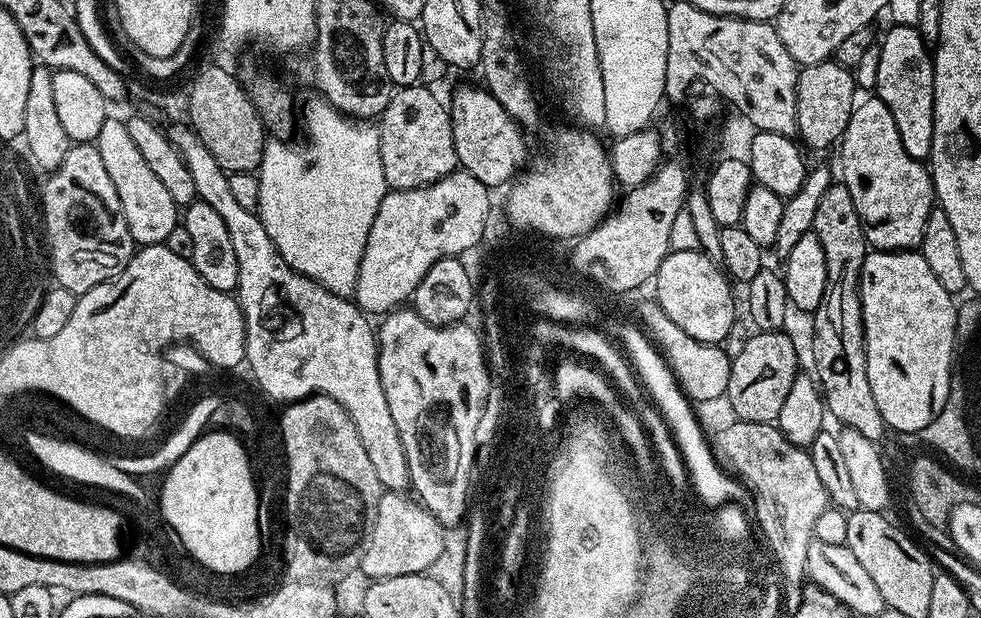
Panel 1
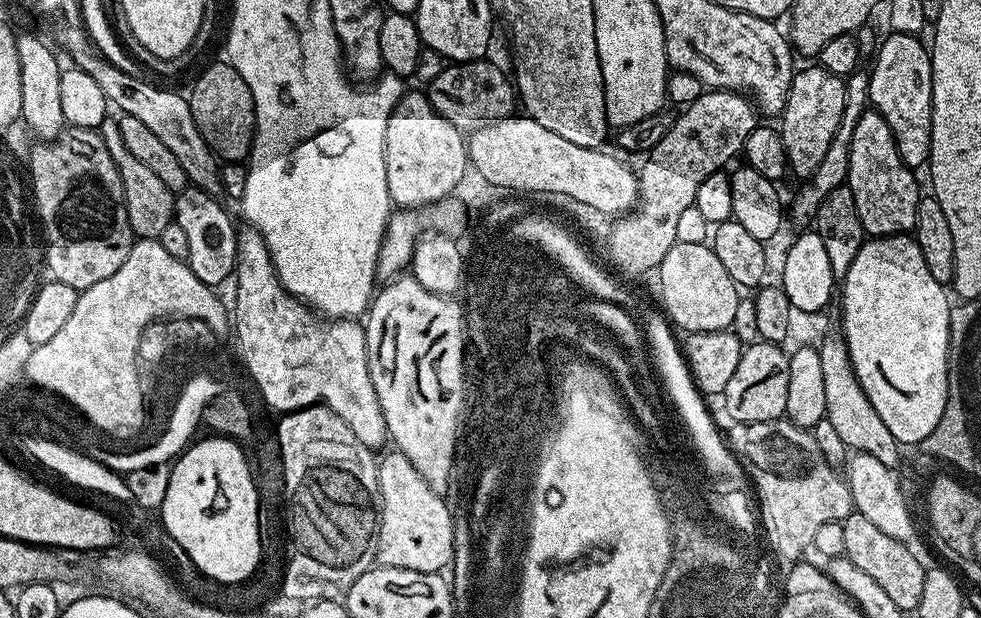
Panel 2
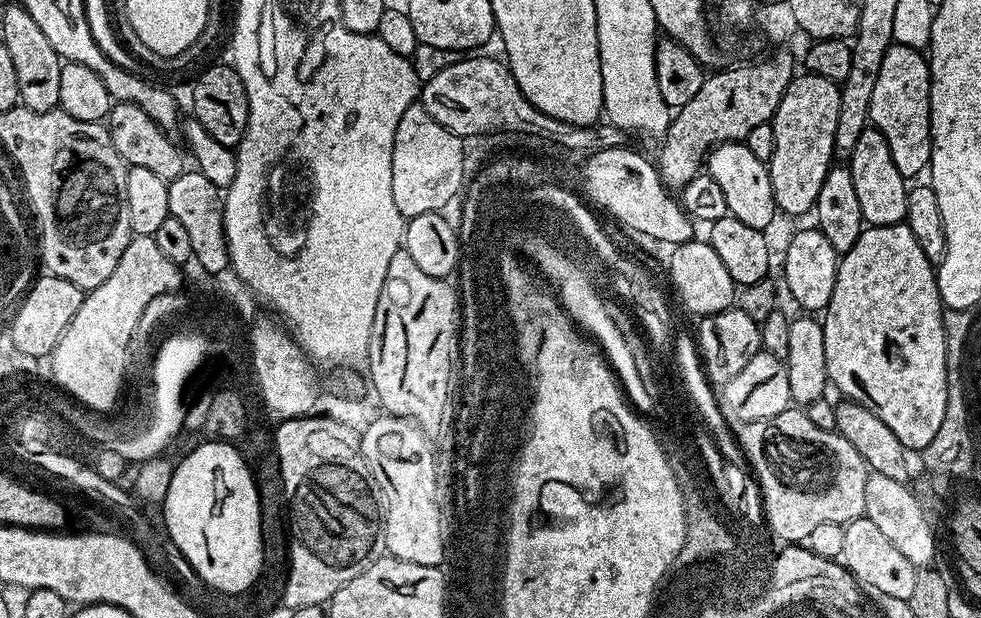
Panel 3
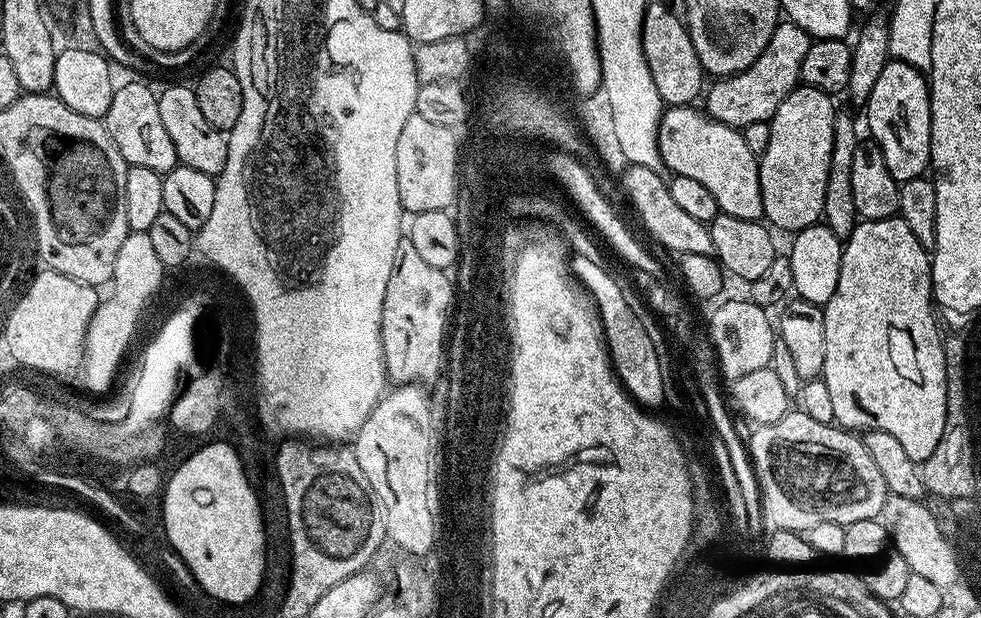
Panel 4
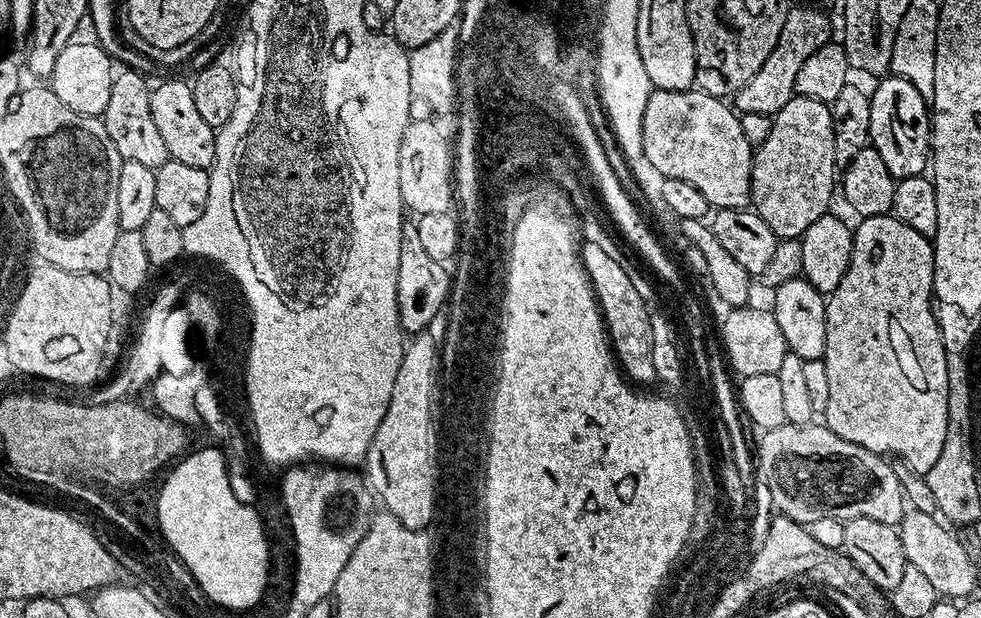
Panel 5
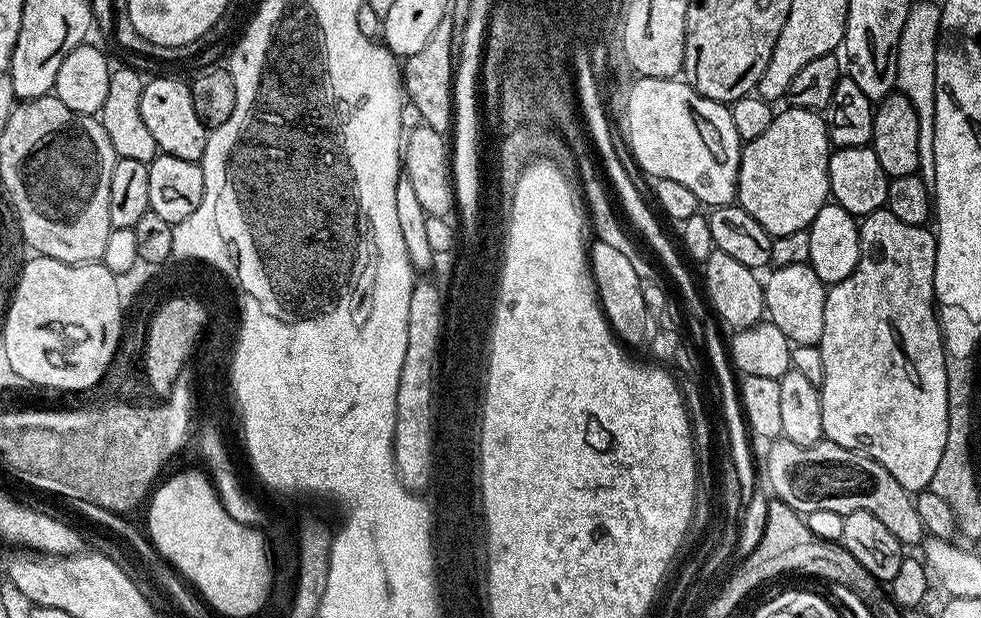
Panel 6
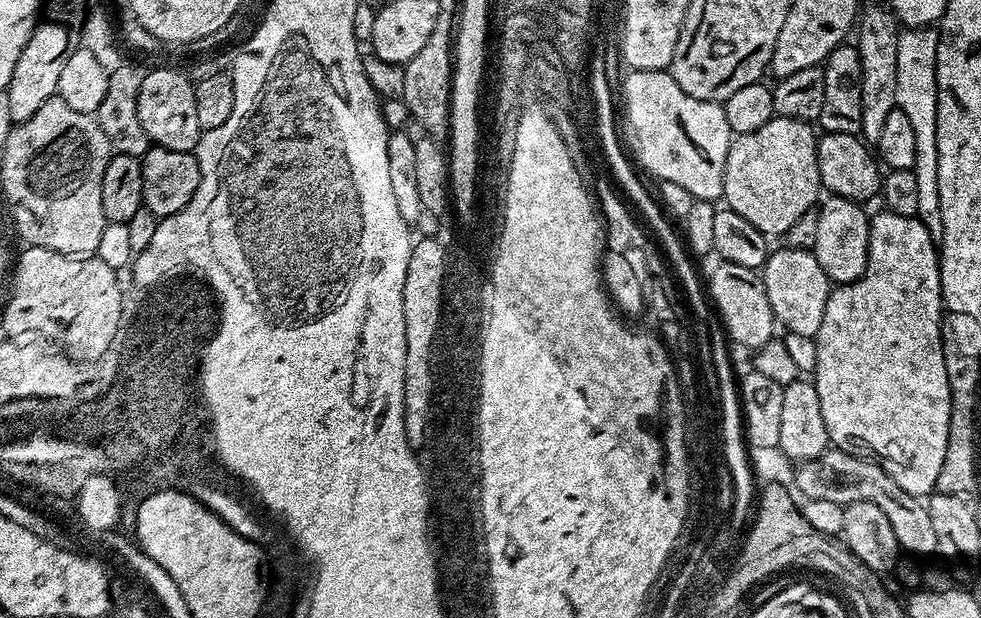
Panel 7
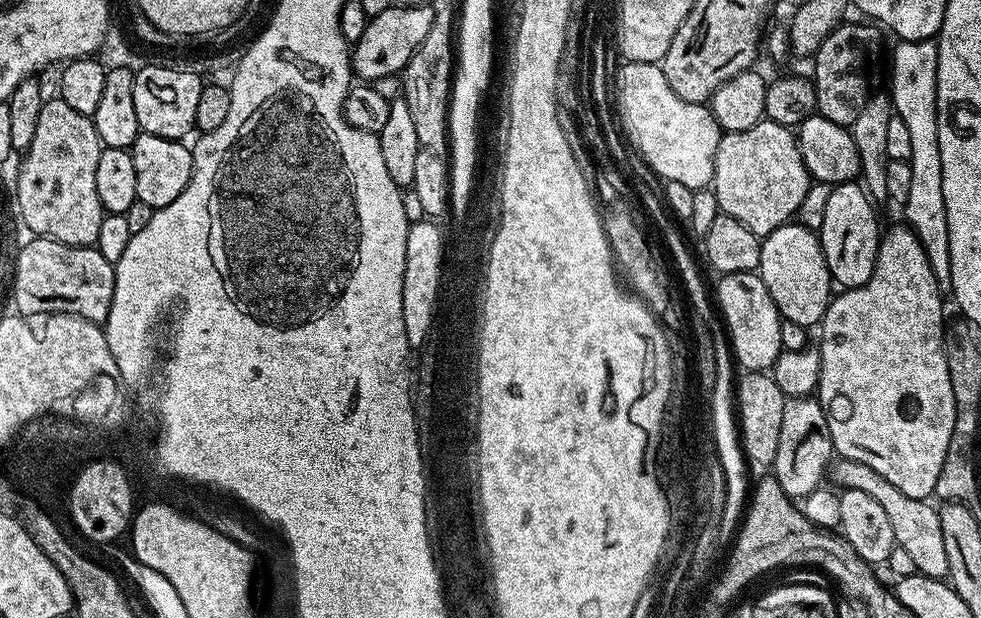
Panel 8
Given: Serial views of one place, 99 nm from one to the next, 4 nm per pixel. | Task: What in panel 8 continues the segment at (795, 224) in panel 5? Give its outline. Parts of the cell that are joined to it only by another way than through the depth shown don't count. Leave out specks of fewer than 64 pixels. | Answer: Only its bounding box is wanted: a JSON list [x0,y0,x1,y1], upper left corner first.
[710,118,809,236]

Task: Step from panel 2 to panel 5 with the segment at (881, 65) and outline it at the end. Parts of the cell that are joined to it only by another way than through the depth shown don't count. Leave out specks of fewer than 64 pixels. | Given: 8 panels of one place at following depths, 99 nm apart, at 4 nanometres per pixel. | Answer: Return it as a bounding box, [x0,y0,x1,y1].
[870,74,932,180]

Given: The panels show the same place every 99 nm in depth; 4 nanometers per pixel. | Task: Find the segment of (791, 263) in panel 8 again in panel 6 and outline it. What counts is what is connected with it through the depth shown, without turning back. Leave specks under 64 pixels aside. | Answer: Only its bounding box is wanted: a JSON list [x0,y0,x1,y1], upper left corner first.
[764,263,828,345]

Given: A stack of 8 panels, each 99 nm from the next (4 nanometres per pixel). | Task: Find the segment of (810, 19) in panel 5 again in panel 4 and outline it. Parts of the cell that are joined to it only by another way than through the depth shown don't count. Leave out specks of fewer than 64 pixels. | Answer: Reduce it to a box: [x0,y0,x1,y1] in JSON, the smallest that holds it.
[707,22,813,130]

